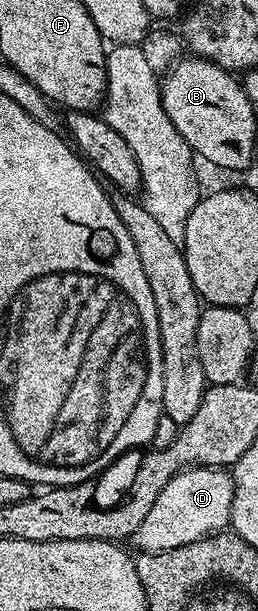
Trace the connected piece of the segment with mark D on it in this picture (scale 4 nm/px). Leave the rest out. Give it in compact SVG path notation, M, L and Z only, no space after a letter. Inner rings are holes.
M190 466L187 470L180 470L171 481L163 488L163 492L159 492L159 500L155 500L155 504L151 504L151 512L147 512L147 520L143 520L143 524L139 524L139 528L132 537L134 543L137 542L138 551L146 554L162 554L165 550L174 550L175 548L183 548L192 542L198 542L201 538L208 538L211 534L224 531L230 525L229 517L231 516L231 506L233 504L233 476L228 469L214 468L211 466Z

